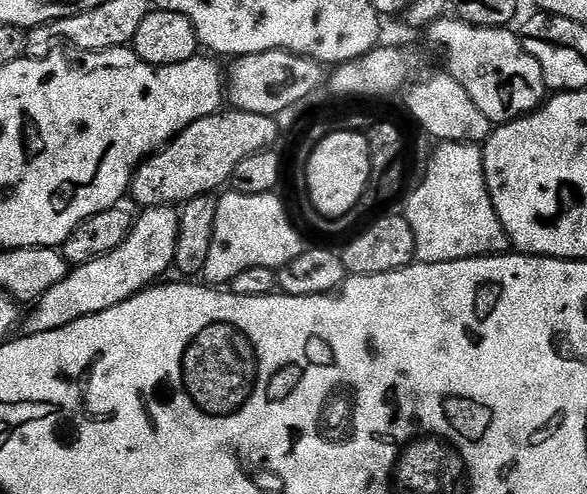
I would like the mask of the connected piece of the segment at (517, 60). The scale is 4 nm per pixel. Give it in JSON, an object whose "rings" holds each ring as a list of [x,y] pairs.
{"rings":[[[458,17],[438,19],[425,28],[427,43],[439,51],[446,74],[465,85],[465,93],[495,125],[531,114],[543,106],[549,91],[537,57],[525,50],[522,38],[513,32],[506,27],[469,25]]]}

